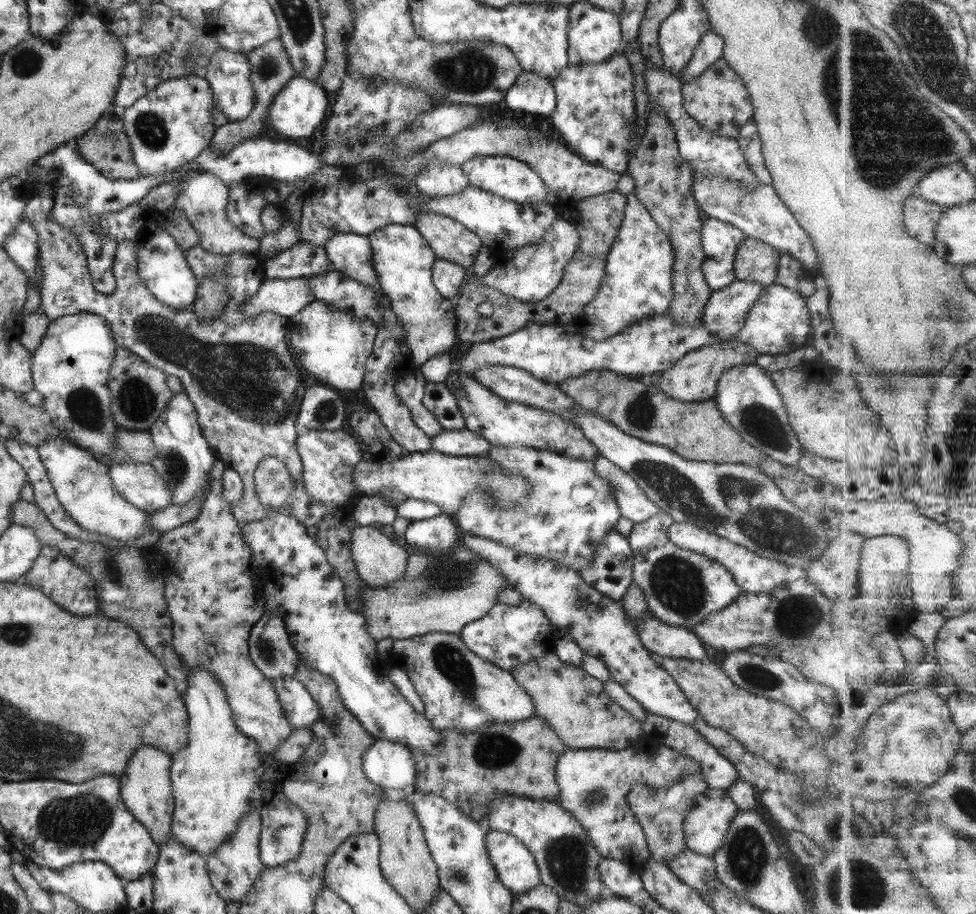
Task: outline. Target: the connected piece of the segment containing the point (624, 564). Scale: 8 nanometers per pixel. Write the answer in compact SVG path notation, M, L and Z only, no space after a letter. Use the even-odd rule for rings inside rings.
M610 530L593 548L596 550L593 558L587 566L577 570L577 576L583 579L587 586L597 590L599 594L620 603L627 586L632 584L633 557L628 539L618 532Z

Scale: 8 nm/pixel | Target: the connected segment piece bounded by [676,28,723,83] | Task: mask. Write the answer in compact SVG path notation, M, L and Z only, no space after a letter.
M710 28L700 38L699 44L693 49L690 59L677 75L681 83L689 82L699 76L708 66L721 58L723 52L722 38L717 36Z

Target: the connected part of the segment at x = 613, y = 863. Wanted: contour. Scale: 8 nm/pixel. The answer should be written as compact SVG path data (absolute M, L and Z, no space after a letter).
M601 858L597 865L599 878L604 884L606 894L629 898L642 888L638 873L619 860Z

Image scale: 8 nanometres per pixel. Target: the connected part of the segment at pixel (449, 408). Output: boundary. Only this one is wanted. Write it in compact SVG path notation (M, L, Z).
M426 382L421 403L429 412L433 413L441 428L461 430L465 426L455 397L443 383Z

